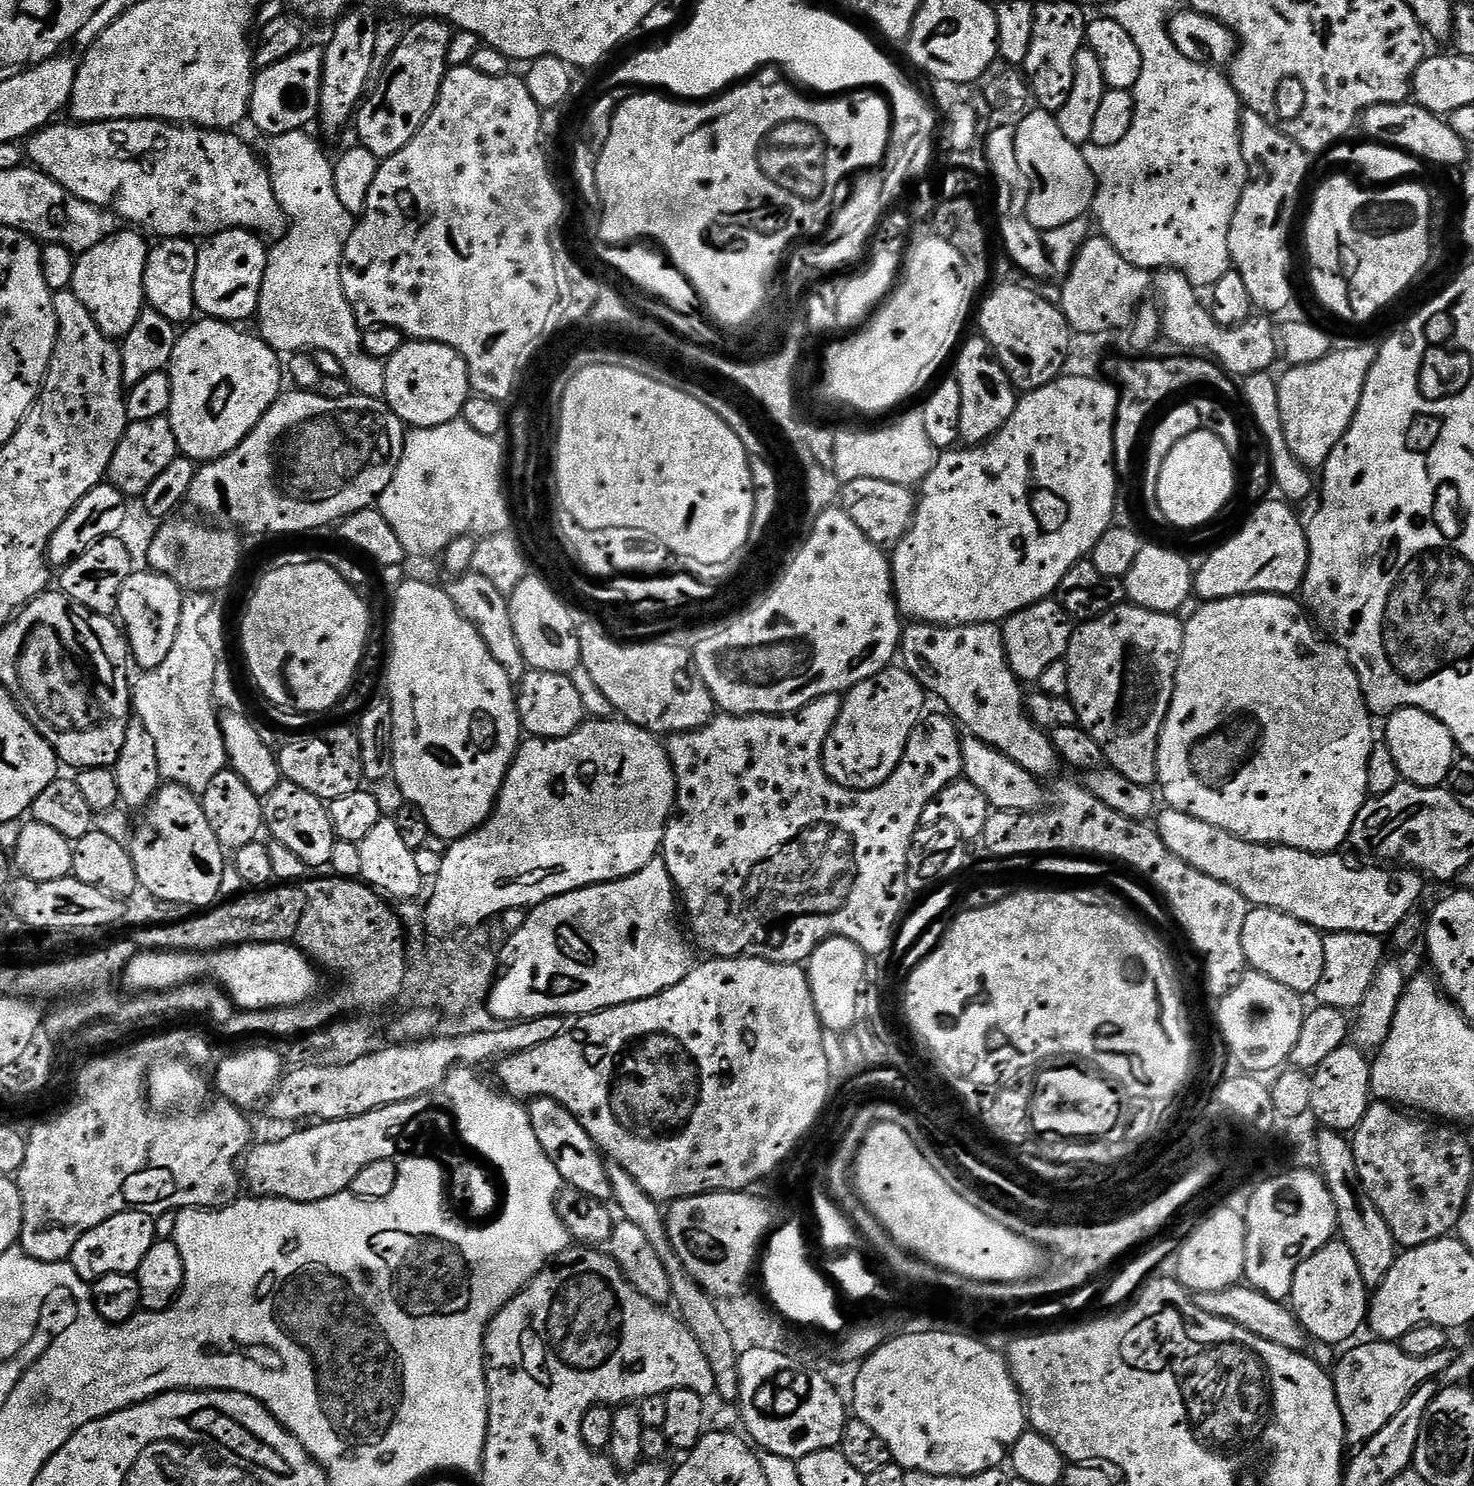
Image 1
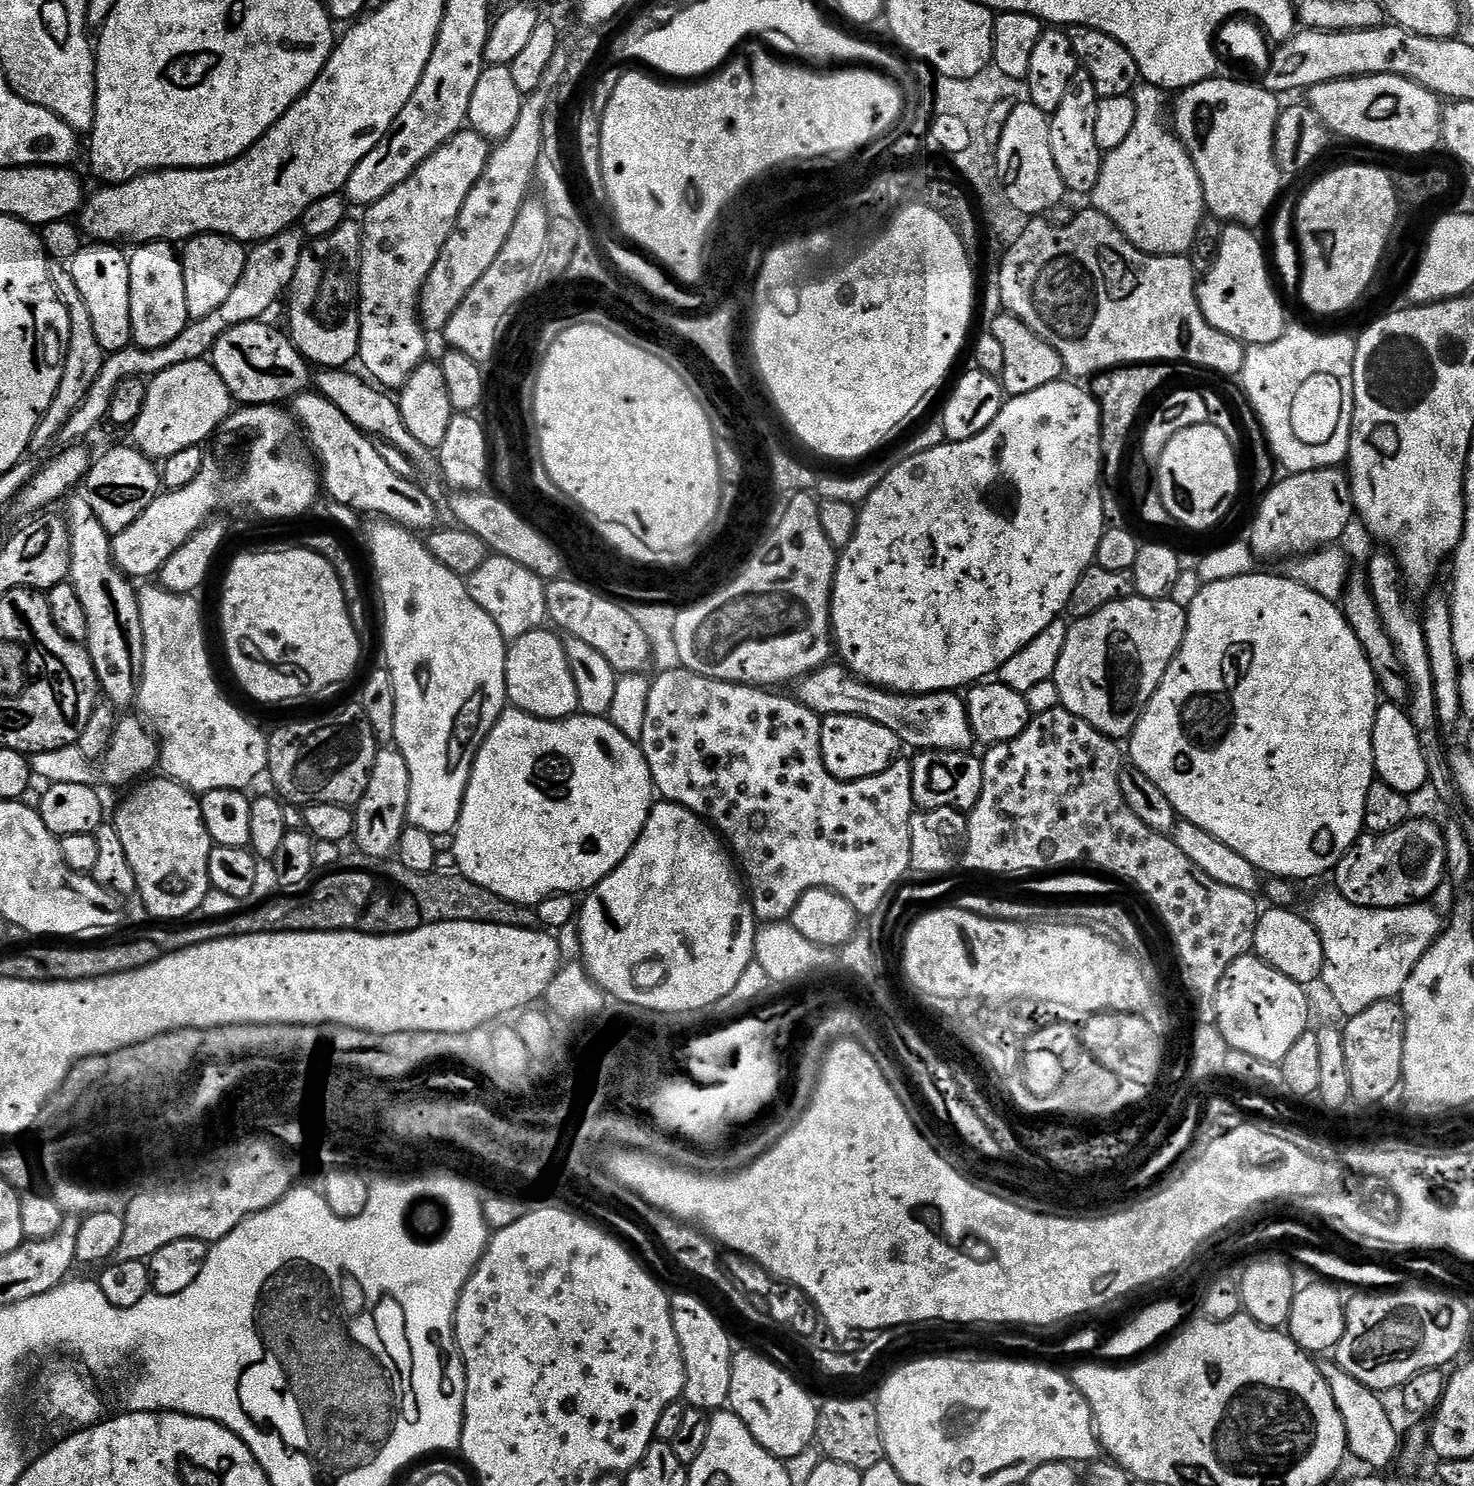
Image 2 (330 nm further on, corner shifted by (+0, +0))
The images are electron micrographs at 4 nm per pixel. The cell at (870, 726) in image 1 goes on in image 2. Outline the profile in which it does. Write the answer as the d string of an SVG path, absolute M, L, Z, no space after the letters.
M826 716L820 722L820 759L828 773L839 780L861 780L882 774L897 759L902 745L894 730L857 716Z

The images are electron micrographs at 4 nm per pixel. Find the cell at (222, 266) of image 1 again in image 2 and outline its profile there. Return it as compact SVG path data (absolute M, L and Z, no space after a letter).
M215 234L194 236L183 245L183 248L182 263L186 282L188 319L189 321L201 320L214 314L214 310L218 310L218 306L222 306L222 302L230 298L230 290L234 290L234 286L238 286L242 278L242 270L248 261L249 249L239 240Z

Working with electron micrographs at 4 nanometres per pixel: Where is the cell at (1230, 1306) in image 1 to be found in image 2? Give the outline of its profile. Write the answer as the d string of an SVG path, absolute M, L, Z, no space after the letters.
M1329 1362L1319 1365L1322 1378L1326 1378L1326 1386L1330 1386L1330 1394L1334 1394L1334 1406L1338 1406L1338 1414L1342 1414L1342 1422L1346 1426L1348 1435L1348 1450L1354 1457L1357 1456L1364 1464L1369 1464L1369 1469L1384 1470L1384 1467L1395 1458L1396 1452L1401 1451L1402 1436L1396 1433L1396 1428L1392 1425L1392 1420L1388 1417L1388 1412L1384 1409L1384 1404L1379 1395L1371 1388L1362 1386L1346 1370L1342 1370L1339 1364Z

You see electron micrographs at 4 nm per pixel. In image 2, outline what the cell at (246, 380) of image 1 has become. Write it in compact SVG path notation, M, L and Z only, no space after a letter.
M207 359L187 360L182 366L170 366L170 370L151 377L142 414L130 428L131 443L149 460L163 462L178 454L178 450L211 441L233 411L232 395L211 363Z

